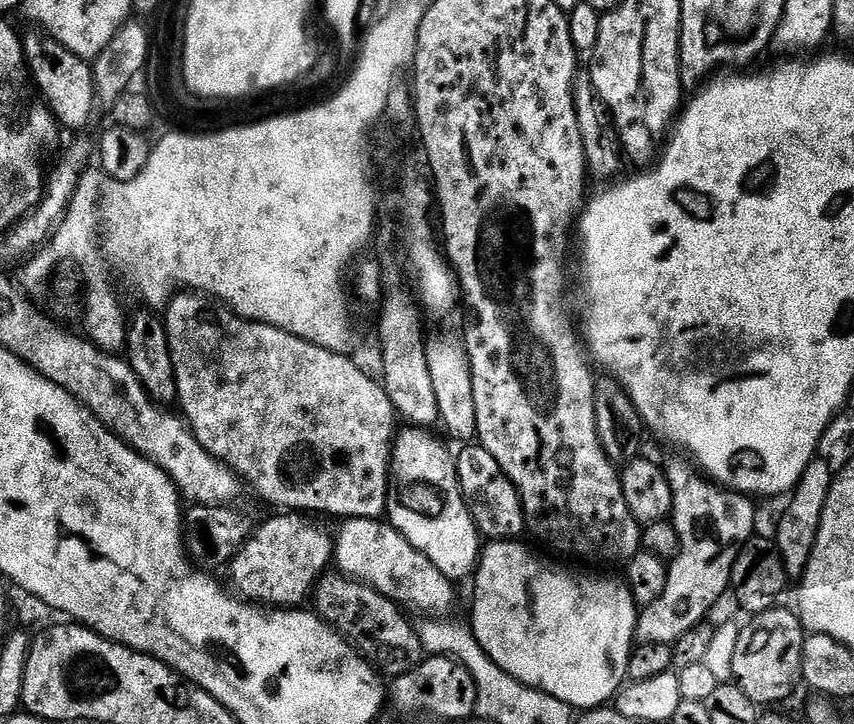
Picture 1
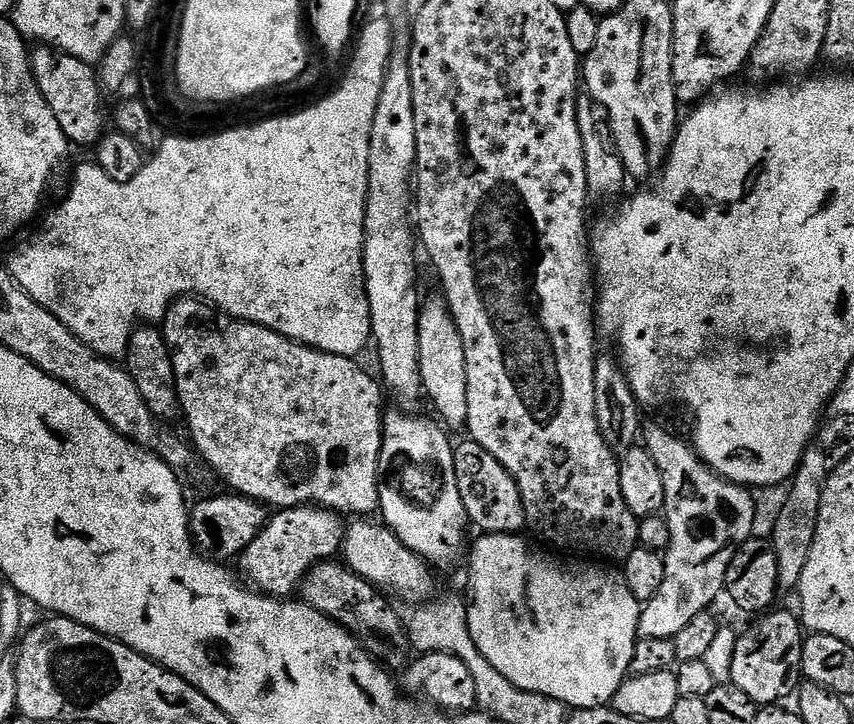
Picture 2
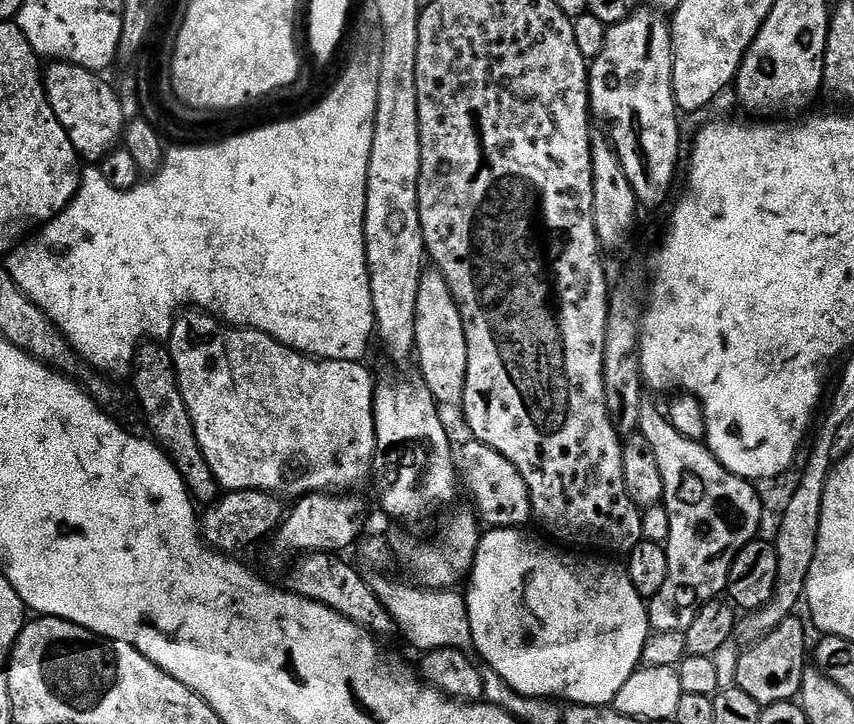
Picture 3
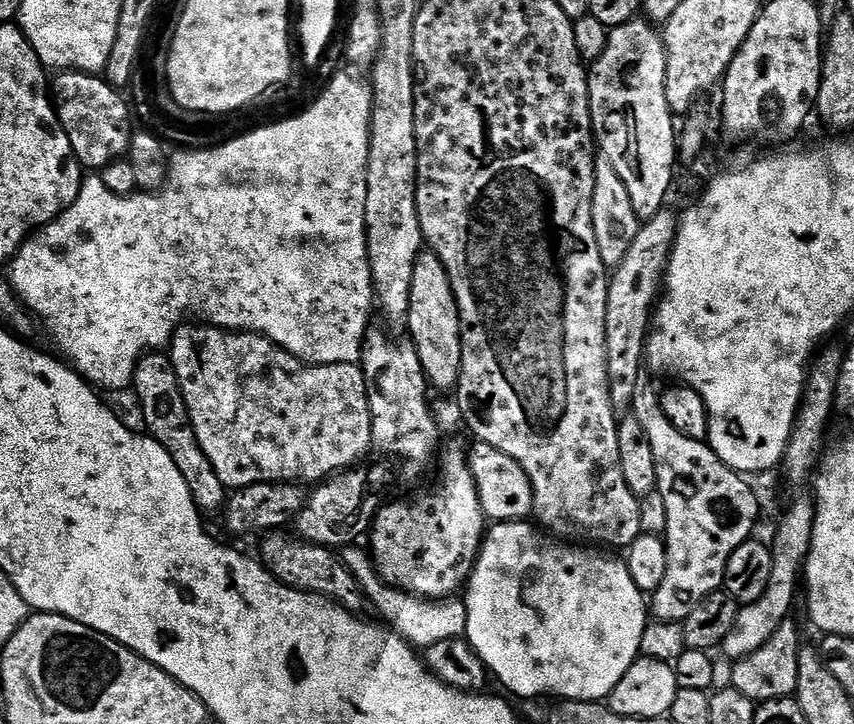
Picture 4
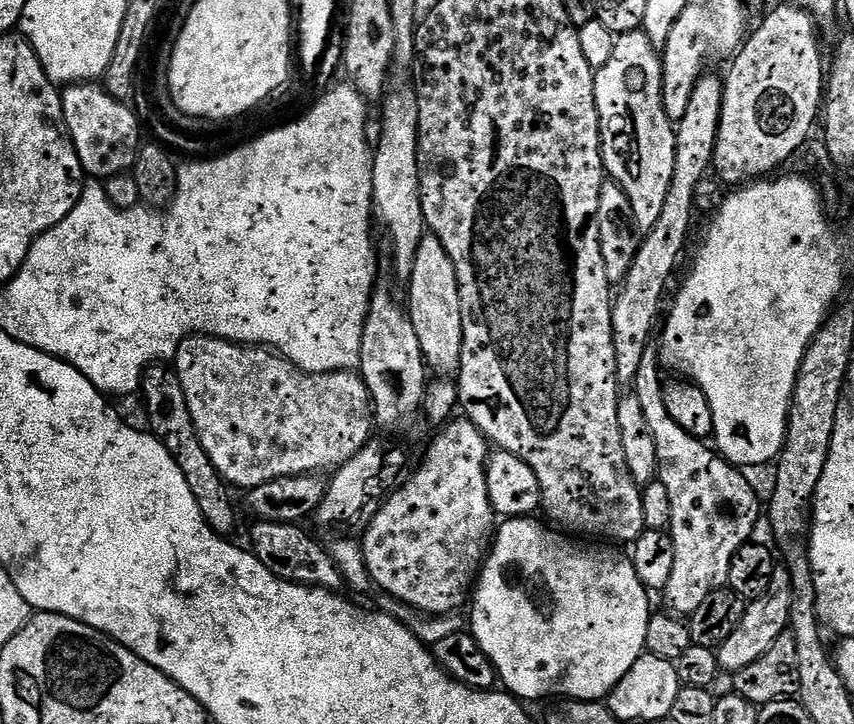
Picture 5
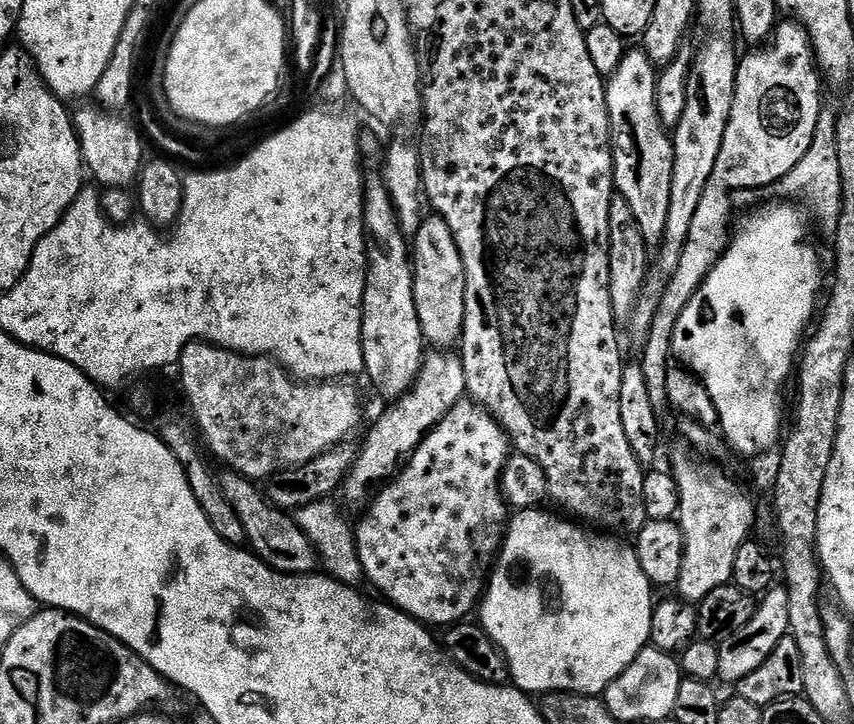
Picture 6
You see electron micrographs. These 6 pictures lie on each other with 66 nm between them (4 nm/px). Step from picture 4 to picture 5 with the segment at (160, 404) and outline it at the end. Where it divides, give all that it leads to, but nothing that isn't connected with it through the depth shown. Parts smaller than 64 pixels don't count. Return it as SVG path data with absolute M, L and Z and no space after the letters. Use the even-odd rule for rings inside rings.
M153 362L143 369L139 391L144 392L144 408L148 411L148 424L153 436L162 446L166 446L168 453L178 462L182 474L190 486L190 494L198 502L205 520L217 534L228 534L228 531L236 524L236 516L232 513L230 505L224 501L225 481L221 480L218 470L210 462L206 450L196 433L196 427L192 421L190 410L186 406L184 391L180 385L180 379L176 377L171 367L163 368L160 362Z

